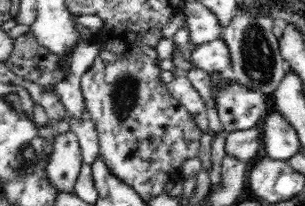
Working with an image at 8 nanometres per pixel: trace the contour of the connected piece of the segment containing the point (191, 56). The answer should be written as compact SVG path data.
M223 38L196 45L196 48L188 54L187 59L192 63L193 68L200 68L211 74L214 72L226 72L227 75L232 75L230 47L226 45Z

